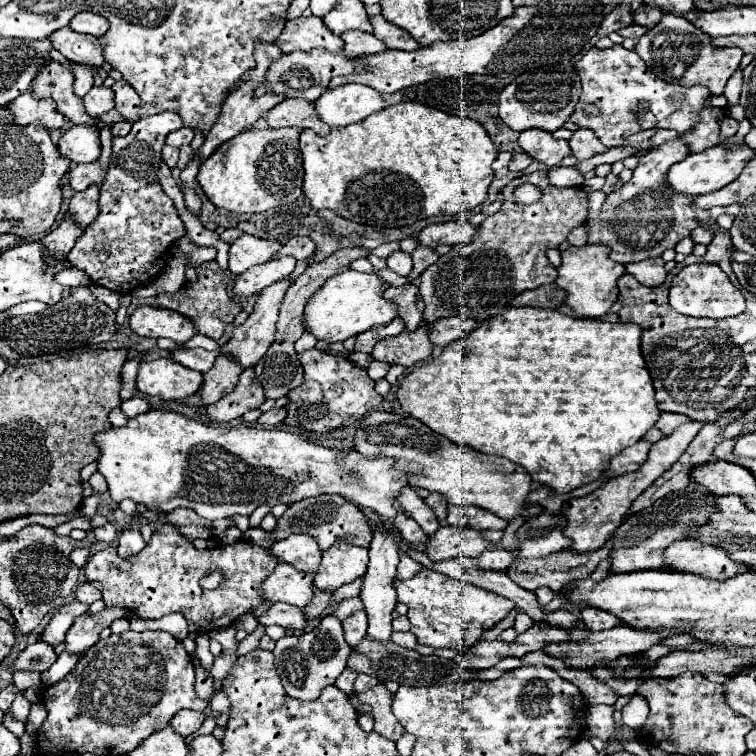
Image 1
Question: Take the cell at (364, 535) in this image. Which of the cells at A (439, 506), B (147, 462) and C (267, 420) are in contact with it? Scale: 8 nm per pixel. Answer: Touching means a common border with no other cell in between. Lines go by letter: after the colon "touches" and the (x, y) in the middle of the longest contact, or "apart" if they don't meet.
A: apart
B: touches (330, 493)
C: apart

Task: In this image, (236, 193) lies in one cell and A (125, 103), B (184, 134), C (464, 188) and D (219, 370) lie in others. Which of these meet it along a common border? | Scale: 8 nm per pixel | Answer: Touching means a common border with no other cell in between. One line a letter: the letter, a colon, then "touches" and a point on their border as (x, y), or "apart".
A: apart
B: apart
C: touches (302, 162)
D: apart

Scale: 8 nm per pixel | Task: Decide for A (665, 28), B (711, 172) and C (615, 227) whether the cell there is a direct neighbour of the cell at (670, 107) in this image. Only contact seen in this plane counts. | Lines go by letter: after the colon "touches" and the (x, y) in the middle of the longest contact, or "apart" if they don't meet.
A: touches (669, 79)
B: touches (705, 149)
C: touches (685, 144)

